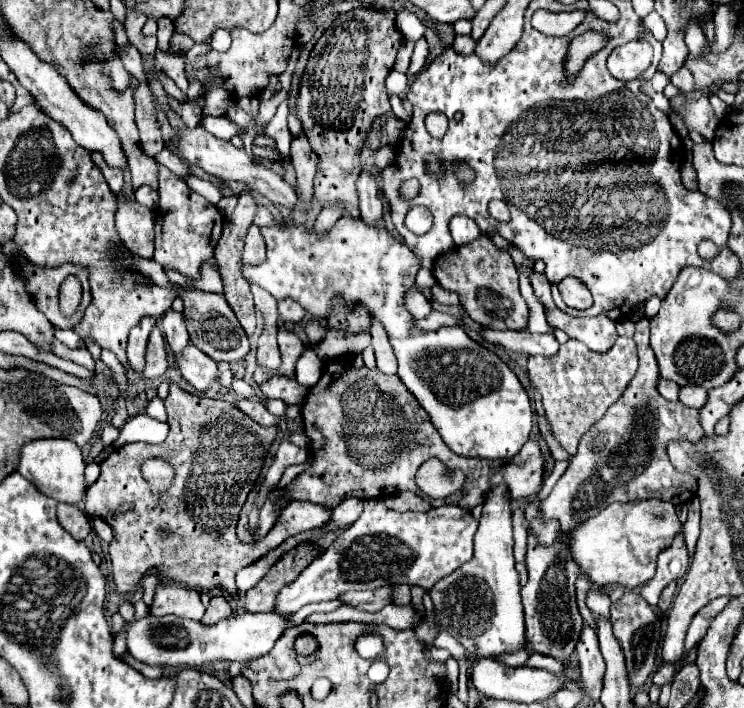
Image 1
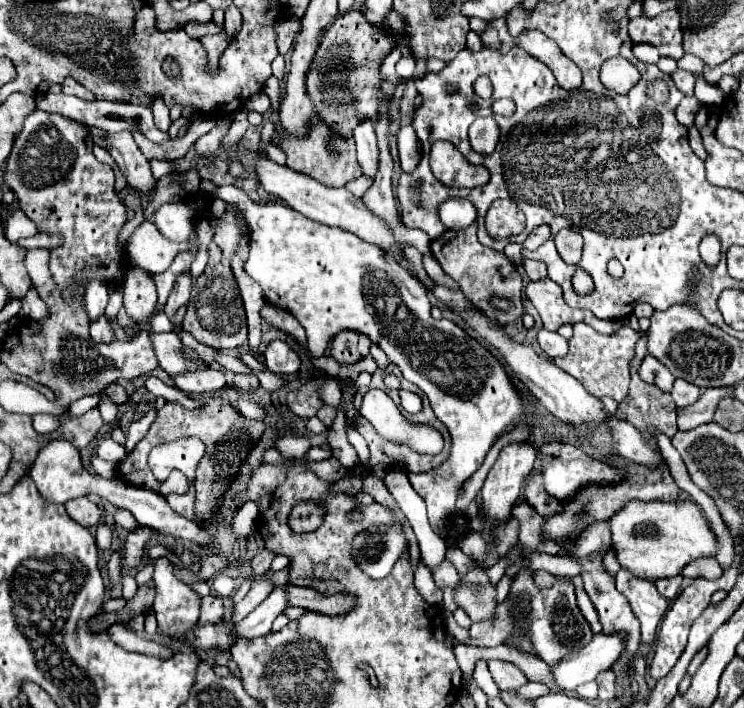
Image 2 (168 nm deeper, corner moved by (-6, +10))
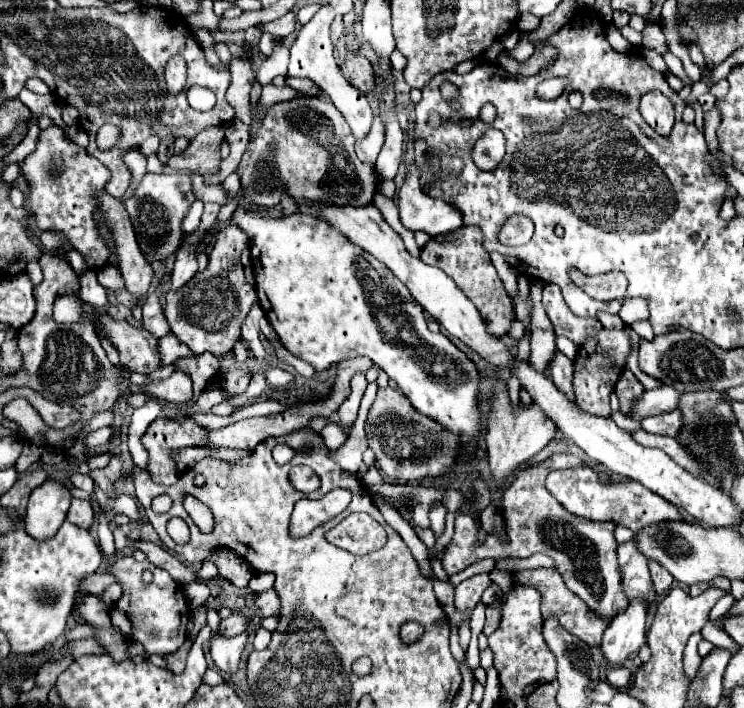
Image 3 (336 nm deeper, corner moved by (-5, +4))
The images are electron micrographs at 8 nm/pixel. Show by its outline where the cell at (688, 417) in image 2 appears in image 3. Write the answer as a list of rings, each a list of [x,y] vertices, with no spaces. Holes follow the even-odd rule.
[[[681,410],[669,412],[669,414],[659,414],[659,416],[649,416],[641,420],[641,428],[649,434],[667,434],[667,436],[679,436],[679,428],[683,426],[683,414]]]

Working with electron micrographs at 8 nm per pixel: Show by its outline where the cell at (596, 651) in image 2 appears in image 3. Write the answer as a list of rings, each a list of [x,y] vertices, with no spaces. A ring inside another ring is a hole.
[[[641,600],[629,604],[629,608],[613,618],[603,634],[601,654],[609,666],[621,666],[627,658],[635,656],[645,640],[645,616],[647,606]]]

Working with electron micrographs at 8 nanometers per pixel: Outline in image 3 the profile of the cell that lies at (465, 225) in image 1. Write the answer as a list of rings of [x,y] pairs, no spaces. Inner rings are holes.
[[[411,162],[409,166],[405,184],[399,190],[397,206],[401,222],[409,230],[423,230],[429,236],[437,236],[463,226],[461,210],[457,210],[453,204],[445,200],[431,198],[425,192],[421,192],[417,162]]]

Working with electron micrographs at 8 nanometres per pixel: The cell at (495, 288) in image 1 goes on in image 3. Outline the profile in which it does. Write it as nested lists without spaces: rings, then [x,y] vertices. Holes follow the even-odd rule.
[[[461,226],[453,232],[433,236],[423,246],[421,260],[425,264],[441,268],[447,276],[451,276],[455,280],[455,284],[465,292],[465,296],[469,296],[473,300],[473,304],[477,304],[483,320],[487,322],[489,332],[493,332],[495,336],[505,336],[515,320],[515,308],[513,308],[513,300],[507,296],[507,292],[503,288],[503,282],[501,282],[489,254],[483,250],[481,240],[483,240],[483,236],[477,226]]]

